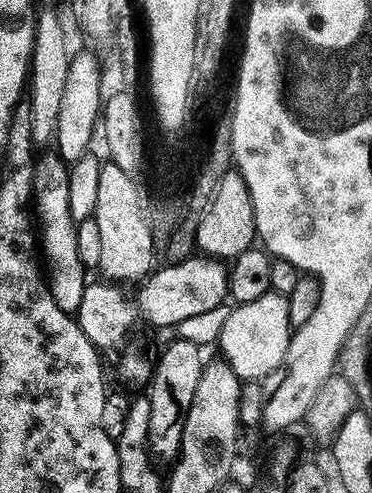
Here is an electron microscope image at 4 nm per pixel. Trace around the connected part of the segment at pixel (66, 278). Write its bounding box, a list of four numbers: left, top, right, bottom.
[34,154,86,314]

